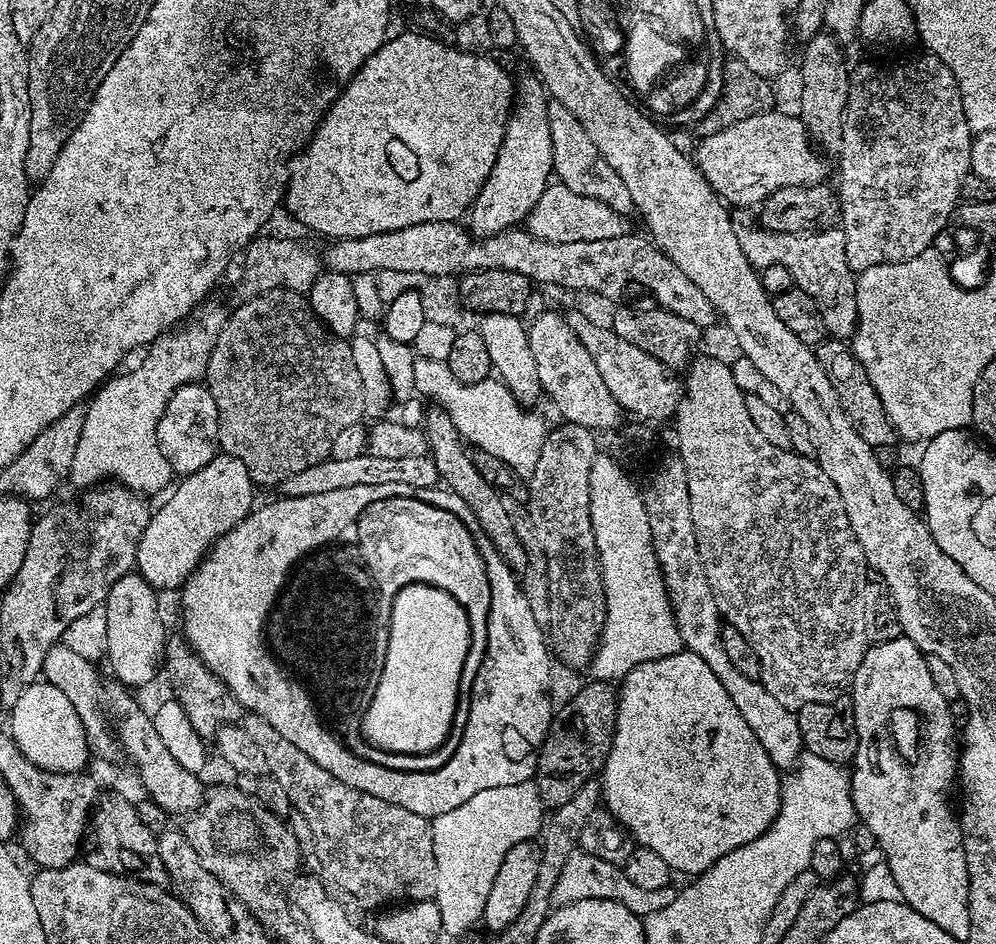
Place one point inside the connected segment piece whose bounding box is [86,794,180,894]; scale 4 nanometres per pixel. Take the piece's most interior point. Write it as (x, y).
(122, 842)

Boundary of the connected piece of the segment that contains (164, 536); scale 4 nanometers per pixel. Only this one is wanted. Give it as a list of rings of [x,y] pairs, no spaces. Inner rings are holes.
[[[225,447],[218,458],[206,466],[206,470],[187,477],[175,489],[176,497],[157,514],[153,524],[151,521],[146,536],[146,552],[156,552],[156,556],[181,556],[187,561],[205,539],[245,507],[244,499],[249,499],[253,483],[246,458],[242,458],[242,454],[234,449]]]

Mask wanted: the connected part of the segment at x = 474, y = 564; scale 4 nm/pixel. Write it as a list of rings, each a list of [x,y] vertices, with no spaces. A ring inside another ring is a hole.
[[[379,500],[371,503],[370,506],[360,508],[354,517],[355,524],[356,540],[360,543],[358,552],[364,557],[365,564],[369,564],[372,558],[376,550],[376,542],[378,546],[382,546],[382,554],[395,554],[405,560],[411,559],[412,548],[424,548],[423,587],[447,592],[453,600],[459,602],[468,620],[468,628],[473,634],[473,638],[468,640],[468,651],[475,654],[486,638],[486,618],[490,610],[490,582],[485,577],[486,566],[474,546],[474,538],[470,538],[466,526],[462,526],[462,518],[458,518],[453,512],[447,512],[445,508],[430,506],[426,502],[417,500]]]

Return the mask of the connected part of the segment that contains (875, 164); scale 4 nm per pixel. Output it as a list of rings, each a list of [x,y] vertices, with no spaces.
[[[919,50],[909,56],[892,56],[889,60],[871,60],[864,56],[852,64],[852,69],[847,69],[846,75],[850,86],[850,118],[848,119],[848,174],[846,177],[846,189],[848,188],[848,200],[843,201],[844,219],[843,227],[848,233],[852,259],[857,265],[867,266],[874,262],[886,262],[894,258],[910,258],[929,251],[935,245],[936,240],[945,231],[949,223],[949,216],[961,199],[960,191],[964,183],[974,172],[974,133],[970,130],[970,122],[966,118],[966,106],[962,102],[962,94],[958,90],[958,82],[950,70],[950,66],[931,50]]]

